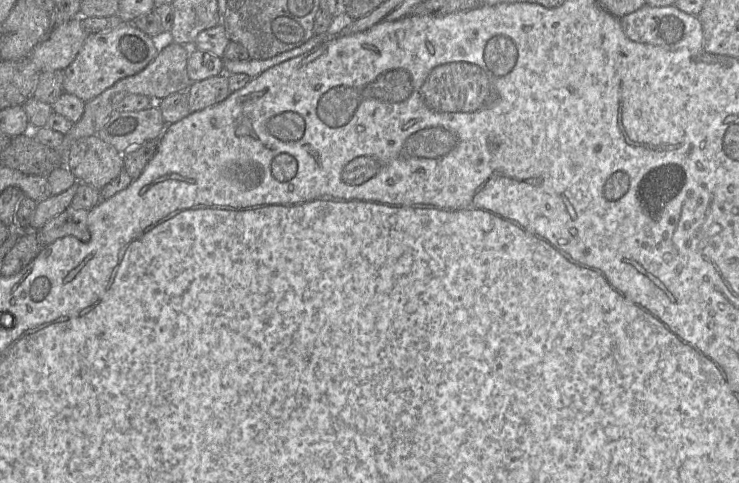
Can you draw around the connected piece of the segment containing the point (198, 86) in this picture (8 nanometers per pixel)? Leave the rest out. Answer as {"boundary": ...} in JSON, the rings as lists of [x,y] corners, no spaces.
{"boundary":[[[226,73],[192,82],[187,92],[191,112],[219,103],[231,93]]]}

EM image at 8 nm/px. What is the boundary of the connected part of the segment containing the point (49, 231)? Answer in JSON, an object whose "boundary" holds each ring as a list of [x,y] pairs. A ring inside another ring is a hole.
{"boundary":[[[68,207],[36,231],[39,243],[44,247],[66,236],[88,241],[90,239],[88,214],[89,210]]]}

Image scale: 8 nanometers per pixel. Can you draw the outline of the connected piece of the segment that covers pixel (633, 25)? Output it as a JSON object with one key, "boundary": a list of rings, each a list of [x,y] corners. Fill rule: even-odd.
{"boundary":[[[644,4],[620,18],[624,34],[635,42],[653,44],[668,50],[703,50],[703,30],[699,18],[679,10],[675,5],[654,7]]]}

